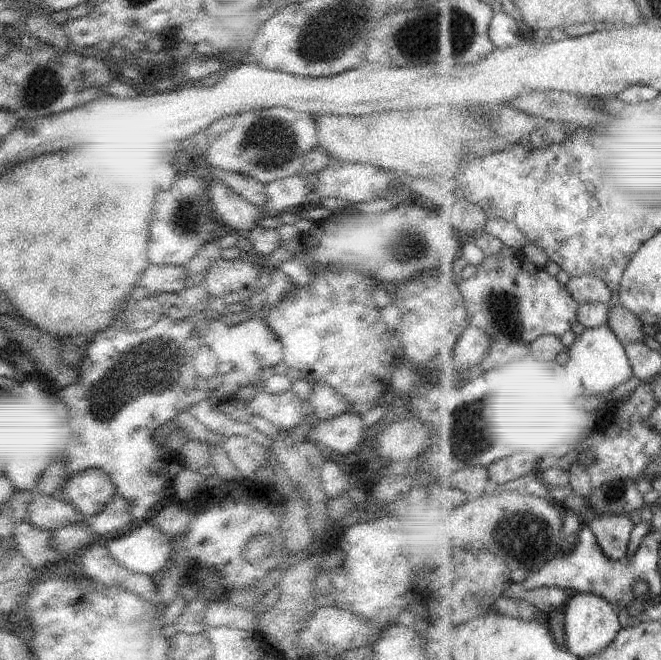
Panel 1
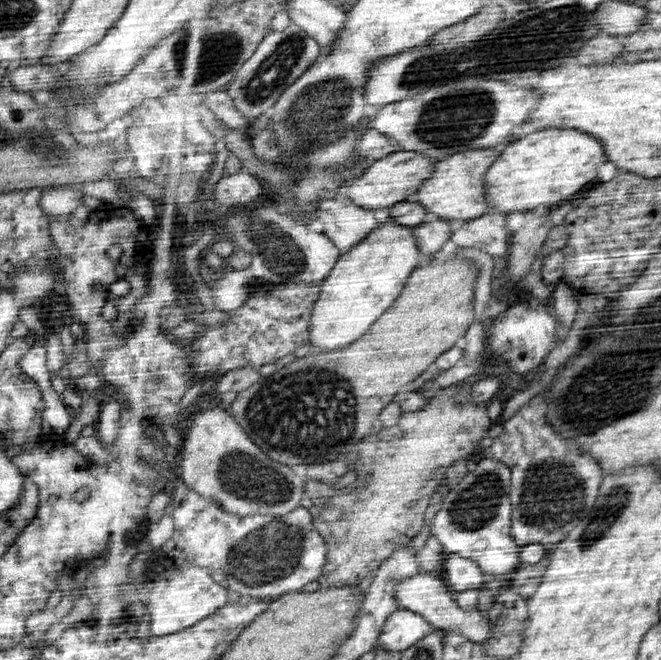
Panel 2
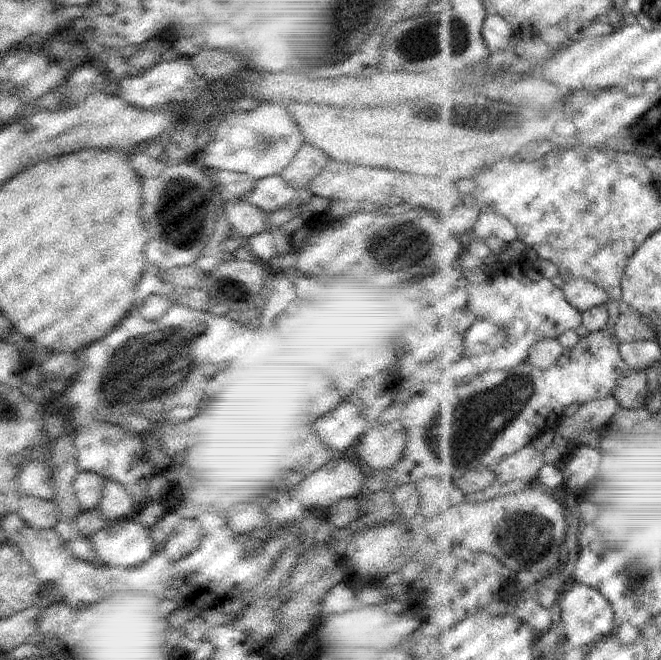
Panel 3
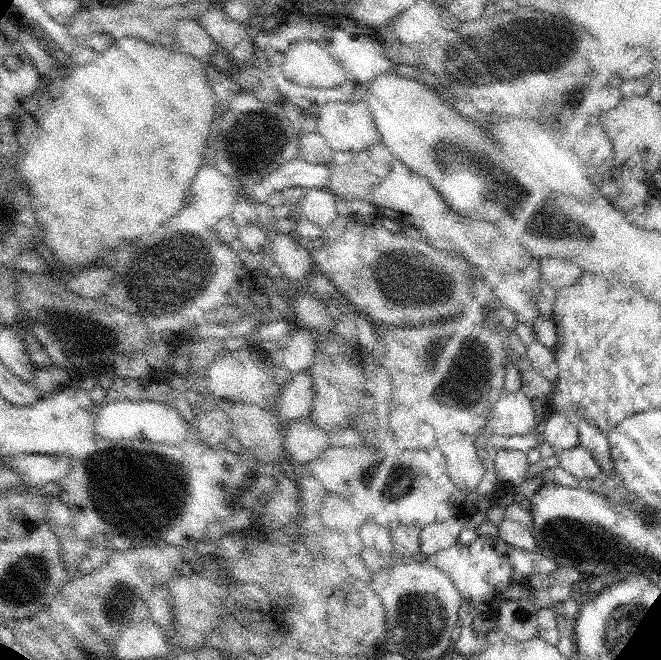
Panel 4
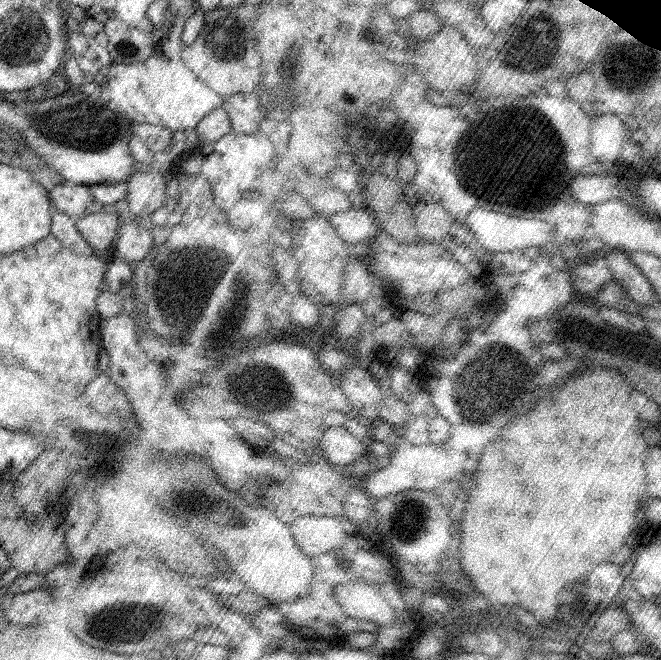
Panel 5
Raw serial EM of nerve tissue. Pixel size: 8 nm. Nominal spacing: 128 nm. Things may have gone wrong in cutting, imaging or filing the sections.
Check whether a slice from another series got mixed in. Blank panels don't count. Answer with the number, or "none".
2

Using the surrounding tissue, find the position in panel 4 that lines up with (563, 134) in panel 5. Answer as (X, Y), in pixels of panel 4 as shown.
(93, 520)

